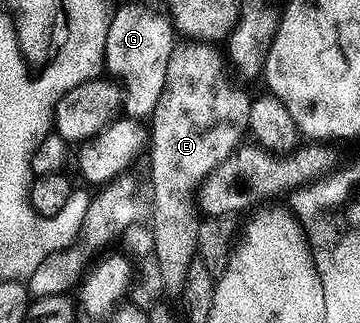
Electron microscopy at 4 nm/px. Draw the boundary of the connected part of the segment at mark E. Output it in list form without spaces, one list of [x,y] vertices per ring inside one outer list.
[[[198,41],[176,42],[173,57],[169,59],[169,73],[165,79],[163,97],[155,106],[155,112],[149,116],[149,195],[153,200],[149,223],[155,226],[151,231],[151,247],[155,250],[154,266],[162,273],[163,286],[168,292],[182,292],[189,265],[199,250],[201,207],[197,202],[197,192],[204,181],[210,179],[215,170],[235,154],[235,150],[249,135],[247,126],[252,96],[234,87],[230,78],[232,79],[232,76],[225,66],[224,52],[218,46]]]

